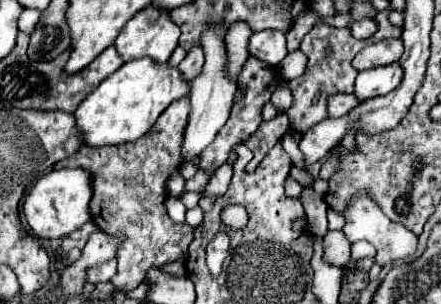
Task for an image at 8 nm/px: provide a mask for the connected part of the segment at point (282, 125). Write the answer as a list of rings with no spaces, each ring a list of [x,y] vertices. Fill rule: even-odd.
[[[284,112],[276,114],[276,118],[262,122],[260,128],[244,142],[252,152],[254,152],[254,160],[248,164],[246,172],[254,172],[256,164],[260,164],[260,158],[264,158],[268,154],[268,150],[290,130],[290,120]]]

